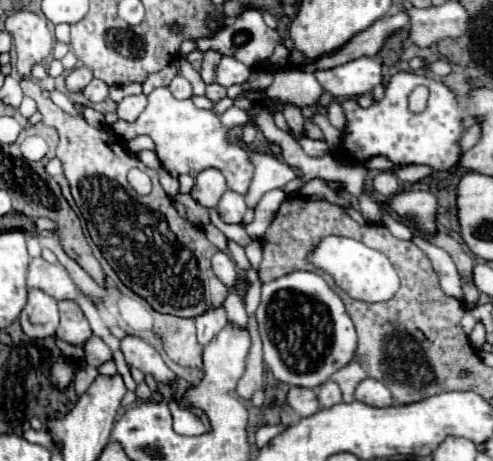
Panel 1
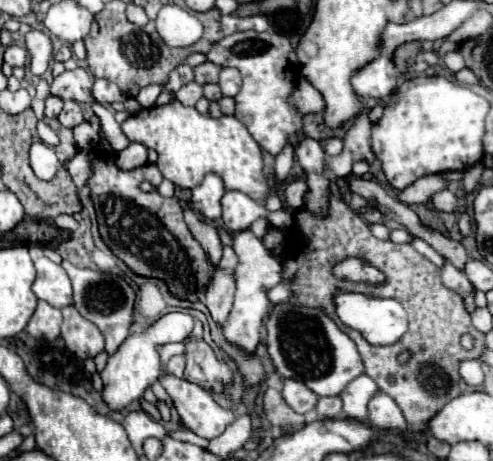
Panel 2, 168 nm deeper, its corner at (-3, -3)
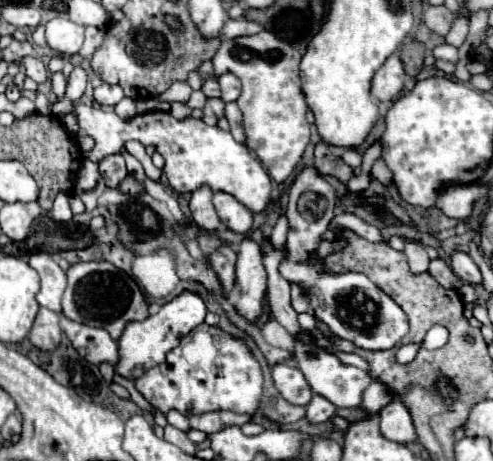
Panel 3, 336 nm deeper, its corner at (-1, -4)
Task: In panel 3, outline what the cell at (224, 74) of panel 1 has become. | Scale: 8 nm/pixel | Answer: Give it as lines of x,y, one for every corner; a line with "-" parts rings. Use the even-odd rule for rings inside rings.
224,73
218,77
218,83
220,83
220,89
222,89
222,101
228,103
228,101
236,101
240,97
240,79
232,73

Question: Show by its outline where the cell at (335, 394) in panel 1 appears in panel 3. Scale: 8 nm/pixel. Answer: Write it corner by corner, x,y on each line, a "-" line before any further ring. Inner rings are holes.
314,395
312,401
306,405
306,419
310,423
324,423
336,413
336,407
324,399
322,395

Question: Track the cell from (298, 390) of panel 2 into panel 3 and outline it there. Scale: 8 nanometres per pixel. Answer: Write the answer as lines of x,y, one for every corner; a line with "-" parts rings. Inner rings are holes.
276,363
272,367
272,379
286,401
302,407
310,403
312,389
294,363

